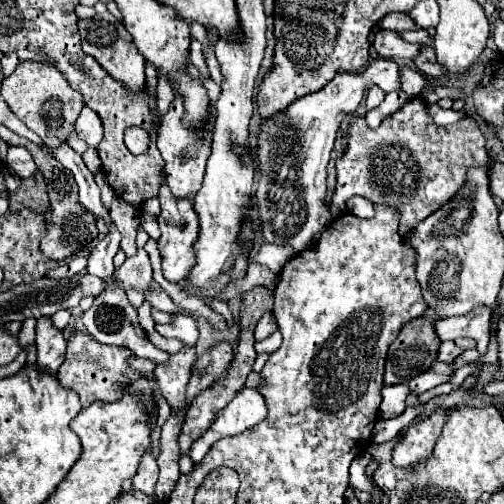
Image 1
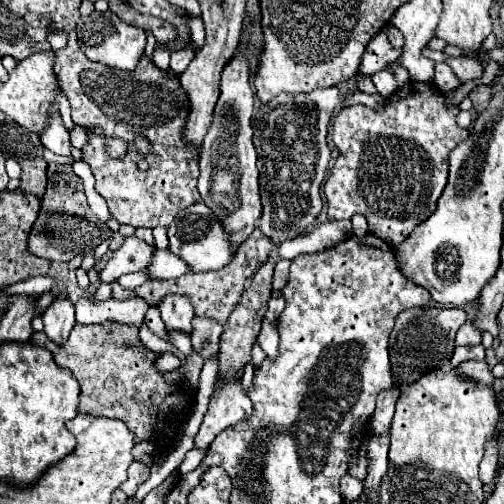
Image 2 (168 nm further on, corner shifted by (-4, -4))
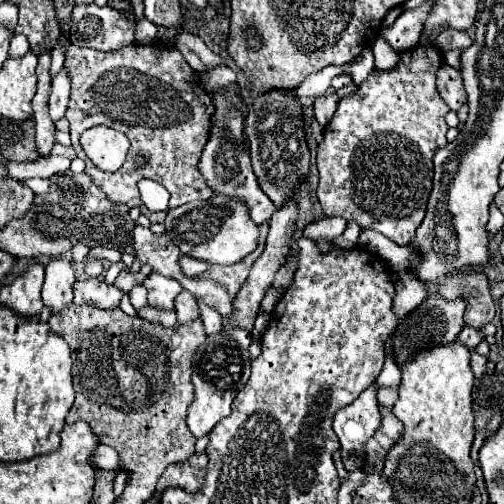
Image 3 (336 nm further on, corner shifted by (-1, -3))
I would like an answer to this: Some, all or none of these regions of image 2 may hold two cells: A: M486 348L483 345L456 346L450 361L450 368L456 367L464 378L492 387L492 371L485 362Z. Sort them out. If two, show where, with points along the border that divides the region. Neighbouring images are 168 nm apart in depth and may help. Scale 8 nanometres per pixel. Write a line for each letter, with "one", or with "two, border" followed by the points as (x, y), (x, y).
A: two, border (484, 359), (465, 360), (456, 367)

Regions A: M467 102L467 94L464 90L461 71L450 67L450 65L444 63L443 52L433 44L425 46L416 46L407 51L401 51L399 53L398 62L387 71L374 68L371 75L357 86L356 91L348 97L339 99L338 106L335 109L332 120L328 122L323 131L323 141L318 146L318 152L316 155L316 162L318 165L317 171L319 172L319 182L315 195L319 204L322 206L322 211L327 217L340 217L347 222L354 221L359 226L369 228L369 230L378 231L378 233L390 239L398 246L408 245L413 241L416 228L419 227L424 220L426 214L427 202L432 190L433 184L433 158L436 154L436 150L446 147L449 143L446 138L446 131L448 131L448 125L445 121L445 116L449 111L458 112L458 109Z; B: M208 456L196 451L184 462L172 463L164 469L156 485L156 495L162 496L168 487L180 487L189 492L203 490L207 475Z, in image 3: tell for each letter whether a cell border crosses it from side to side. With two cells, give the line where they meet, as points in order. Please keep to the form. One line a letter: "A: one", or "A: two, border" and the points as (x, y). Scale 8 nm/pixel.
A: two, border (443, 62), (435, 72), (435, 86), (439, 96), (451, 110)
B: one

